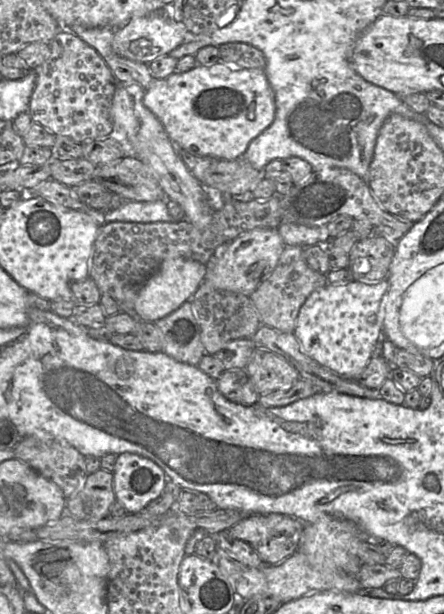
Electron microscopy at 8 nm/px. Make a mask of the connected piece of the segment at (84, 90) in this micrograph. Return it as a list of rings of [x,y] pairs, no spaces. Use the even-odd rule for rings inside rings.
[[[61,29],[49,45],[50,56],[37,70],[36,85],[28,105],[31,120],[54,135],[69,137],[79,144],[108,137],[114,131],[110,107],[118,84],[112,71],[94,48],[68,29]]]

